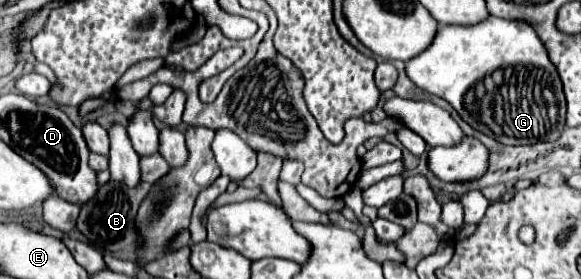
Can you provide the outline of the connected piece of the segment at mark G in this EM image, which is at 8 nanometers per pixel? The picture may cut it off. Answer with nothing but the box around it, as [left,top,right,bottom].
[407,17,565,145]

